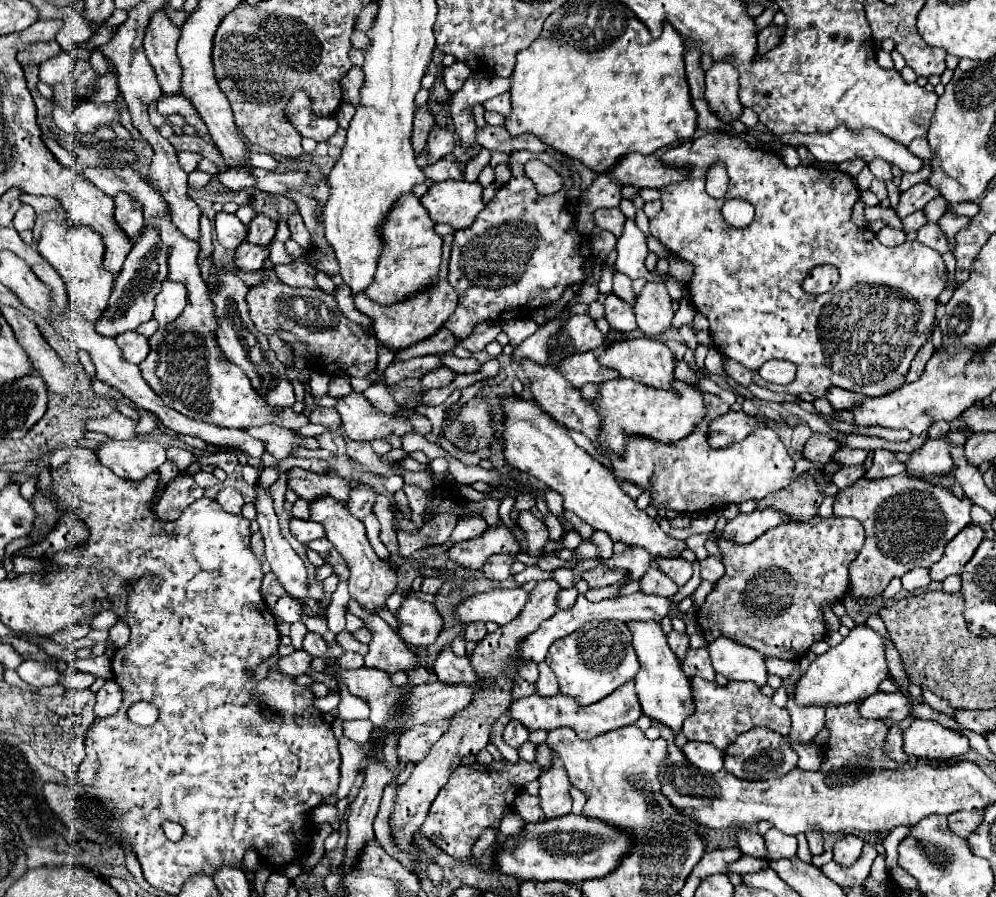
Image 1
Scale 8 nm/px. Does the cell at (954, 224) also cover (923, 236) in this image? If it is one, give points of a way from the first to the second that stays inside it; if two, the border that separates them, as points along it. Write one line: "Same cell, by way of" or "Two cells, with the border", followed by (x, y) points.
Two cells, with the border (937, 224), (938, 227), (943, 231), (943, 234), (946, 236), (947, 242), (949, 243), (949, 250)

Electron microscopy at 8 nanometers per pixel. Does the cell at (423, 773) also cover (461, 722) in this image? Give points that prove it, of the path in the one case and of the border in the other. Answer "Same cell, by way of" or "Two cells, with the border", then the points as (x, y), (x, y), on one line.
Same cell, by way of (442, 751)

